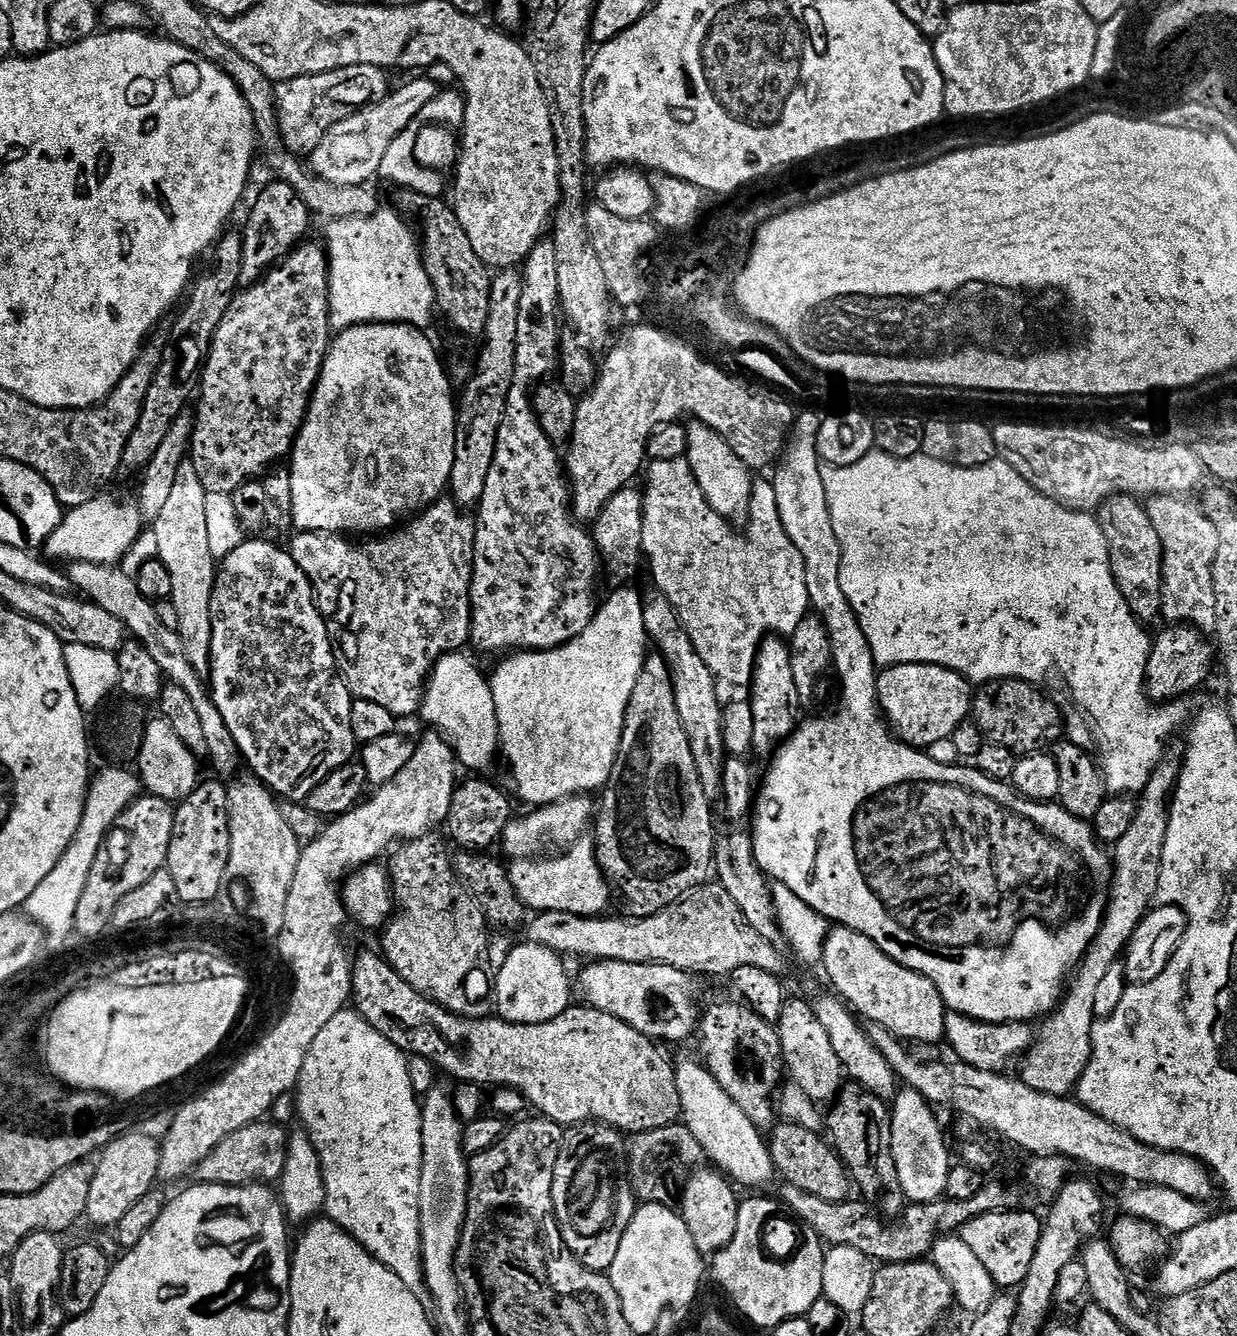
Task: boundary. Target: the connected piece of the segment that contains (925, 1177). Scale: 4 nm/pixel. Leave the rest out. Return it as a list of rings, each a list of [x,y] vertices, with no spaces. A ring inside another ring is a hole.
[[[904,1086],[894,1098],[892,1114],[892,1153],[894,1166],[898,1166],[898,1182],[905,1201],[913,1204],[932,1204],[946,1193],[946,1178],[950,1174],[954,1157],[948,1153],[944,1132],[936,1121],[933,1105],[921,1092]]]

